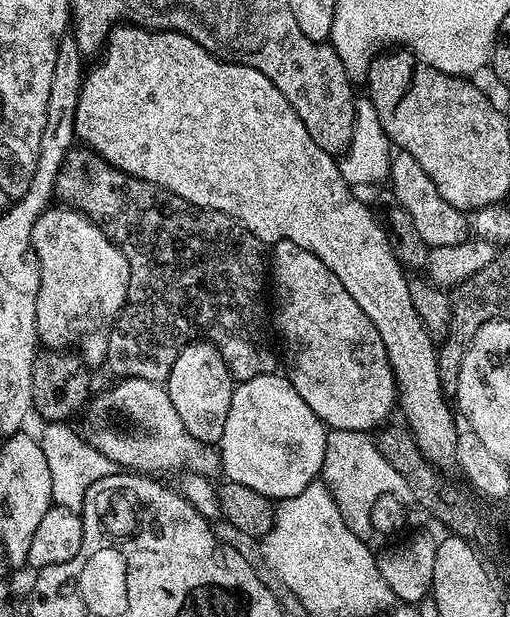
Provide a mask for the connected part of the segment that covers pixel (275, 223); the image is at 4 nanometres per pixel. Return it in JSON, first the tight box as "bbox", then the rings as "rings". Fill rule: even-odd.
{"bbox":[74,25,459,469],"rings":[[[115,25],[111,27],[96,62],[98,64],[91,71],[89,68],[85,72],[82,88],[79,89],[74,123],[77,142],[90,148],[116,170],[130,174],[134,178],[155,183],[156,186],[184,197],[184,201],[188,201],[192,205],[206,207],[208,210],[218,211],[235,219],[243,229],[253,233],[262,245],[273,245],[285,241],[292,245],[300,245],[300,249],[308,249],[308,253],[320,257],[320,261],[324,261],[324,265],[328,265],[328,269],[332,269],[332,273],[336,273],[336,277],[340,277],[340,285],[344,285],[348,297],[352,297],[352,301],[356,301],[356,305],[360,305],[360,309],[364,309],[368,321],[372,321],[372,325],[376,325],[376,333],[380,333],[380,341],[384,341],[384,349],[388,353],[388,361],[392,365],[394,379],[398,382],[397,406],[400,411],[402,407],[403,413],[406,414],[404,422],[410,428],[410,433],[414,436],[420,453],[427,462],[438,469],[446,469],[446,466],[451,466],[454,463],[459,428],[454,427],[456,415],[452,410],[451,400],[450,403],[446,400],[449,399],[447,392],[442,389],[435,340],[430,338],[428,329],[424,329],[420,317],[416,314],[416,308],[412,305],[410,279],[407,272],[394,256],[394,247],[387,228],[383,224],[381,227],[377,217],[354,196],[355,188],[347,184],[341,175],[339,160],[331,152],[320,149],[320,145],[316,145],[316,141],[312,141],[312,133],[308,133],[308,129],[304,125],[304,121],[300,121],[296,109],[292,109],[292,105],[288,105],[288,97],[284,97],[284,93],[280,93],[280,89],[276,89],[276,85],[272,85],[272,81],[268,81],[268,77],[264,77],[264,73],[260,73],[248,65],[225,63],[222,59],[210,55],[208,49],[204,49],[196,41],[192,41],[192,37],[179,31],[150,31],[147,27]]]}

